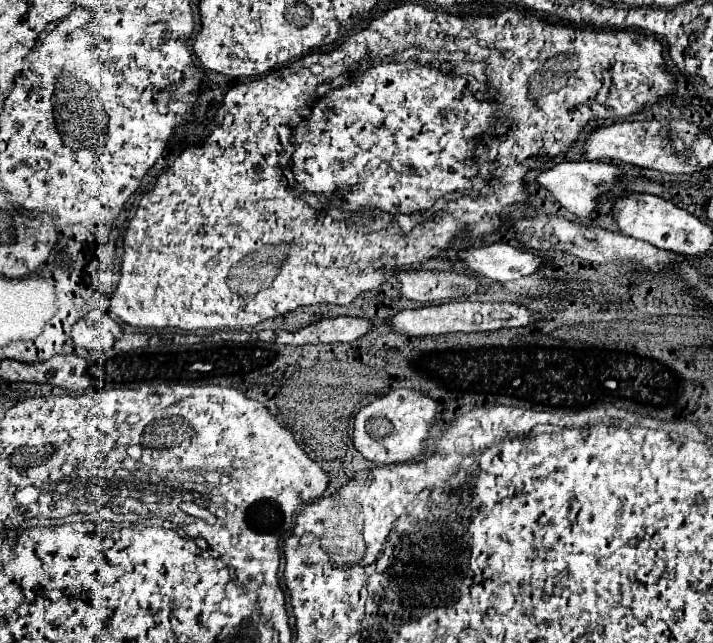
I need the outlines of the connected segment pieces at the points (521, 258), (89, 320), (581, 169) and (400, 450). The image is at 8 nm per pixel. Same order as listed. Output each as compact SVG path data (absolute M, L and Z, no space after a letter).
M486 244L480 248L470 248L460 252L460 258L468 268L480 272L492 280L508 282L522 276L530 276L540 270L548 260L534 252L512 248L510 244Z
M92 310L88 316L80 318L70 330L72 342L86 350L108 350L118 338L122 338L122 334L124 332L120 324L102 310Z
M582 160L582 162L562 162L562 164L556 164L552 170L548 172L540 172L538 176L538 182L542 188L546 188L568 212L576 214L580 220L588 218L596 208L596 200L610 192L610 186L622 178L620 170L612 164L606 164L606 162L588 162L588 160Z
M390 390L388 394L368 402L354 416L352 444L354 448L374 464L398 464L408 462L424 454L424 440L434 424L436 402L416 390Z

